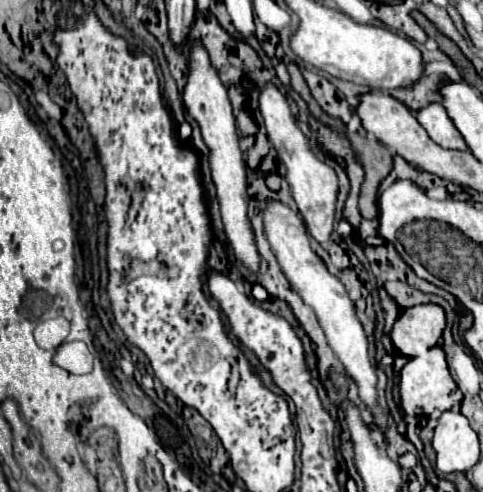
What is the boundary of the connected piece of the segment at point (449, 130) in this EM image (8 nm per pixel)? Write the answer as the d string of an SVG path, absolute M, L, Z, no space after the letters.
M430 103L422 109L418 109L416 113L418 123L426 129L428 137L438 143L440 147L446 149L466 149L466 143L462 139L462 135L458 133L458 129L450 123L444 107L440 103Z

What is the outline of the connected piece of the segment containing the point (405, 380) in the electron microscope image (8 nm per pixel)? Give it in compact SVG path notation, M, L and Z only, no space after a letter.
M432 347L428 353L410 359L400 371L398 389L400 389L400 407L410 417L430 415L436 409L450 411L456 403L462 401L462 391L456 387L450 371L448 371L442 347Z

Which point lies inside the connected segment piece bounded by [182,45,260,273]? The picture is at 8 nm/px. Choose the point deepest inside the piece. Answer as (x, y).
(206, 98)

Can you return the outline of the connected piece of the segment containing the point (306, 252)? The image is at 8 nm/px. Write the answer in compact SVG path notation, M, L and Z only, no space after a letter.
M268 199L266 207L262 211L262 223L264 223L264 235L266 235L270 247L276 255L280 267L282 267L282 273L290 281L292 289L304 299L304 303L308 303L314 309L320 325L328 337L332 351L338 355L340 363L344 365L346 375L356 381L360 399L370 407L374 421L378 425L384 425L386 423L384 411L376 403L376 375L374 375L374 365L368 357L368 339L366 339L366 333L362 329L362 323L356 317L354 303L348 299L344 285L340 283L338 277L328 273L322 259L312 251L310 235L306 235L304 223L296 211L288 209L280 201Z

